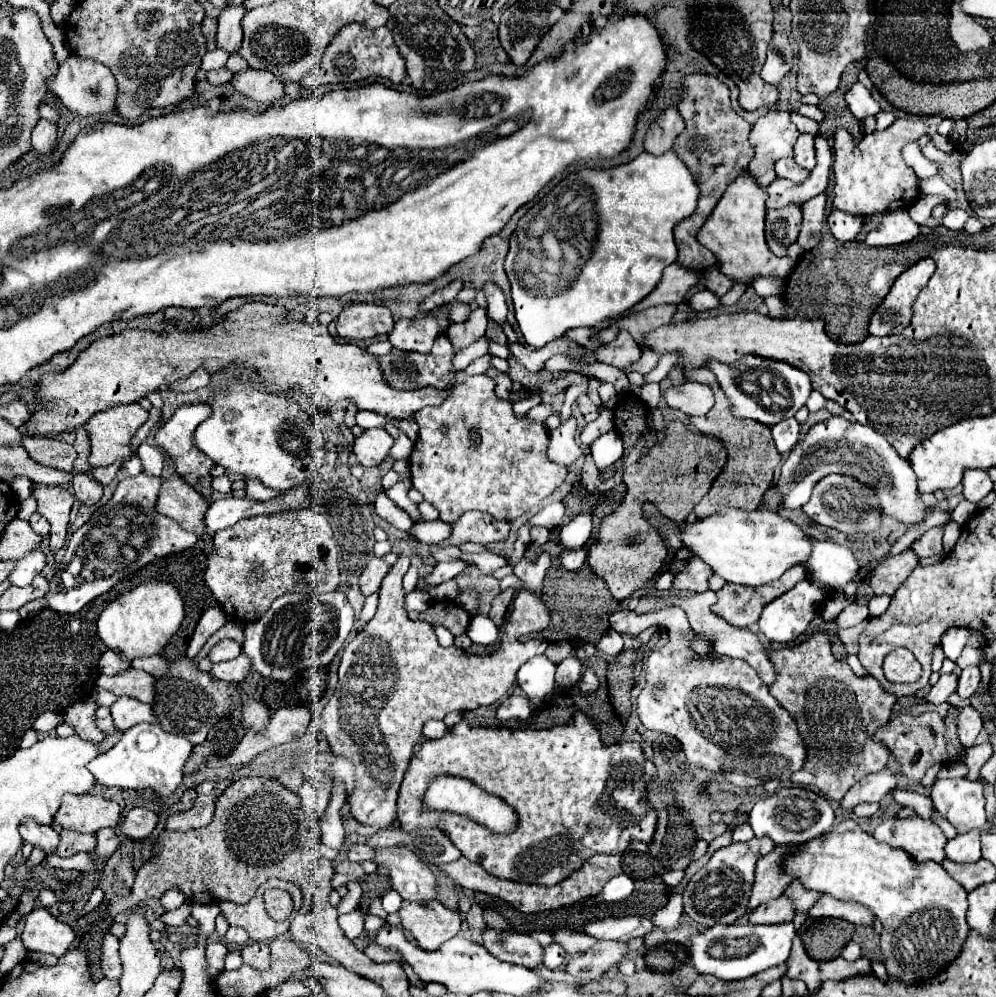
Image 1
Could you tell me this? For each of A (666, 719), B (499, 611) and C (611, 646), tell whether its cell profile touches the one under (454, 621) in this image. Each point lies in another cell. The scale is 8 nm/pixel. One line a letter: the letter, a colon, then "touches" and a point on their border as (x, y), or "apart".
A: apart
B: apart
C: apart

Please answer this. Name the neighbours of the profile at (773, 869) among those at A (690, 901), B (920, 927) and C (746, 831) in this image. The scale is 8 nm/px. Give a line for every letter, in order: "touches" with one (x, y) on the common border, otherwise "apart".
A: touches (754, 876)
B: touches (781, 867)
C: apart

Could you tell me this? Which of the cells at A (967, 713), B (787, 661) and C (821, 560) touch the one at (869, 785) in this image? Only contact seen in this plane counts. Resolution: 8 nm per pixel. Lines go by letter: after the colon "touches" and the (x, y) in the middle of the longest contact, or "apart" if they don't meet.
A: apart
B: touches (860, 780)
C: apart

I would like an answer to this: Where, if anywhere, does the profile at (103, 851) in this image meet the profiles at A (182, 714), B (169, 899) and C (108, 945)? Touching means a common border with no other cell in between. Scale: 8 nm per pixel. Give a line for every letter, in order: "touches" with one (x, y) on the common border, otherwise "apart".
A: apart
B: apart
C: apart

